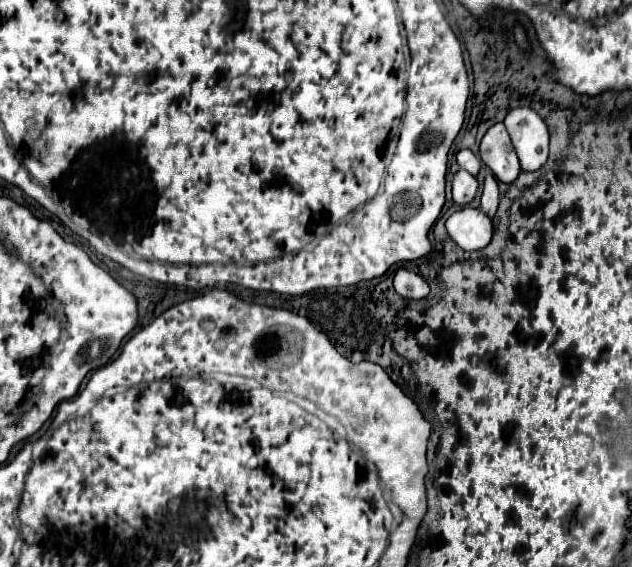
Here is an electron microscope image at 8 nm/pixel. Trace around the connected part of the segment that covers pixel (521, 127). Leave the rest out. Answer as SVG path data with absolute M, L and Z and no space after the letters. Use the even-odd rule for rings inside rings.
M515 108L503 124L519 156L521 170L539 170L549 156L549 130L541 116L531 108Z

